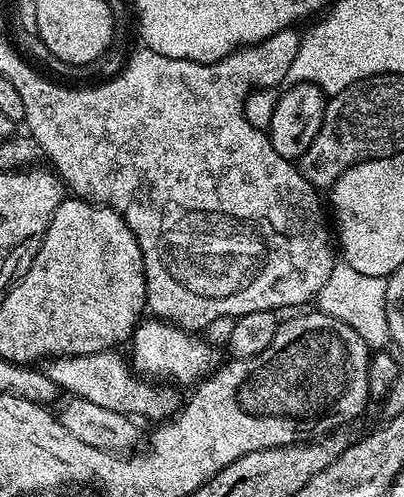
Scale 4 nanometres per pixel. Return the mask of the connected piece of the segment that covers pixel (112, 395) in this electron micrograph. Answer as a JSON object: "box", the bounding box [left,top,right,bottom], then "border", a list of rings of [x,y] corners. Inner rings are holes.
{"box":[45,349,181,423],"border":[[[106,349],[100,353],[82,353],[76,357],[56,357],[46,362],[45,372],[49,379],[53,379],[56,390],[65,389],[66,394],[89,399],[89,403],[97,403],[97,407],[109,407],[109,411],[126,413],[129,417],[148,417],[151,423],[162,423],[174,417],[181,408],[178,388],[144,379],[119,351]]]}

